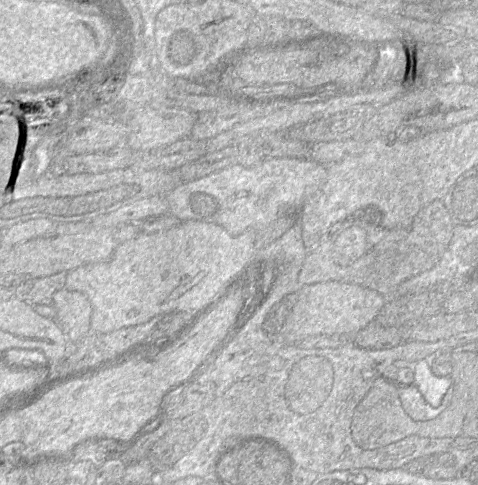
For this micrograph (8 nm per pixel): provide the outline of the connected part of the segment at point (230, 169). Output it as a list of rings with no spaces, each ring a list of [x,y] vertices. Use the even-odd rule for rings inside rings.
[[[272,157],[257,166],[245,167],[236,163],[198,180],[182,183],[165,197],[169,203],[169,214],[181,222],[199,220],[215,223],[234,236],[247,229],[254,229],[257,232],[257,245],[266,245],[280,238],[298,221],[305,199],[326,182],[327,176],[327,166],[310,158]]]

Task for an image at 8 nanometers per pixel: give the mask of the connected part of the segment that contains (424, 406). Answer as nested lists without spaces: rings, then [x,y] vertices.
[[[453,381],[438,407],[427,403],[418,388],[412,384],[399,384],[397,386],[399,398],[404,411],[416,421],[427,421],[437,417],[449,405],[453,397]]]

